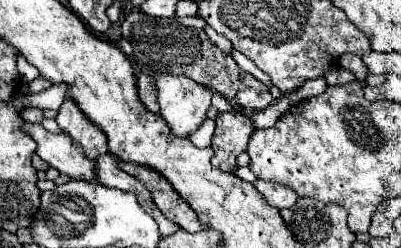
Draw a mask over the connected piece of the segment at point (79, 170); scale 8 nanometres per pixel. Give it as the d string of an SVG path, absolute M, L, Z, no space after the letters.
M24 124L24 132L34 138L38 144L36 154L48 162L48 166L56 168L60 174L70 176L72 180L96 182L94 174L94 160L86 158L78 142L70 140L66 134L52 134L44 130L40 124Z

